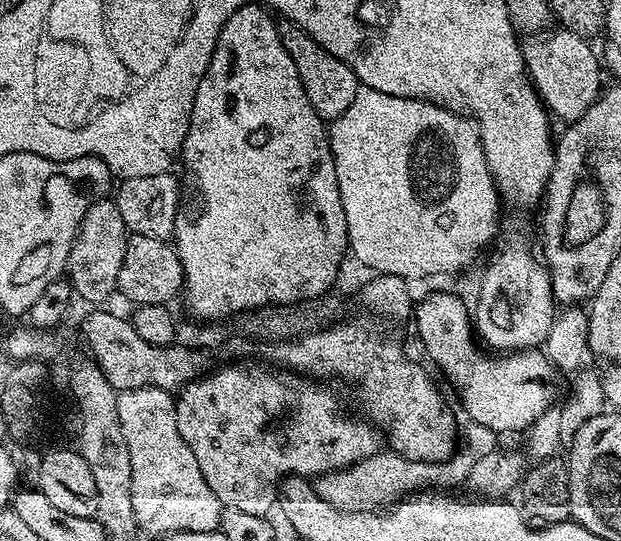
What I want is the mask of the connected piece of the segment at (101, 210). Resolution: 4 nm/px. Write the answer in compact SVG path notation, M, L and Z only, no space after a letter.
M104 199L95 201L85 211L85 219L81 219L79 233L73 239L73 247L69 251L69 259L65 270L66 280L71 282L71 287L76 298L83 301L103 301L110 293L116 292L117 271L121 271L121 259L125 259L125 247L129 230L121 219L121 211L117 211L114 200Z

